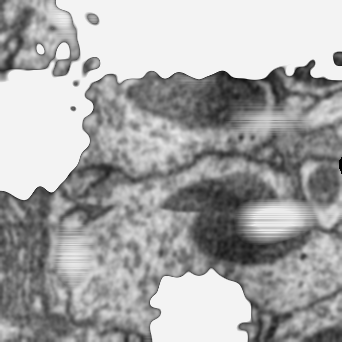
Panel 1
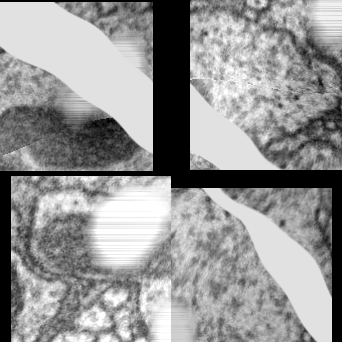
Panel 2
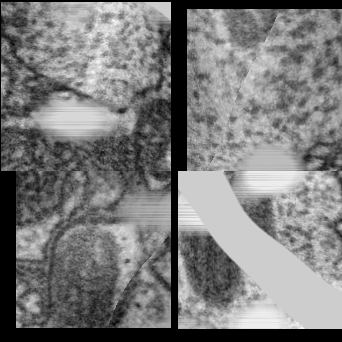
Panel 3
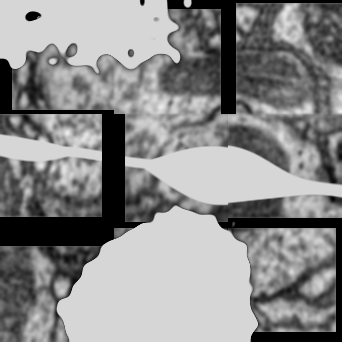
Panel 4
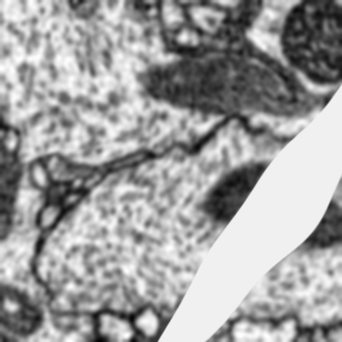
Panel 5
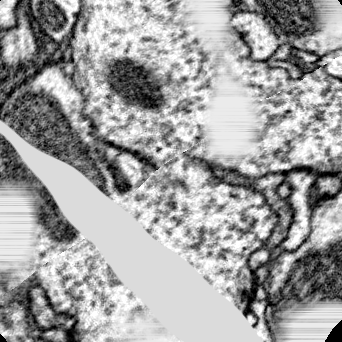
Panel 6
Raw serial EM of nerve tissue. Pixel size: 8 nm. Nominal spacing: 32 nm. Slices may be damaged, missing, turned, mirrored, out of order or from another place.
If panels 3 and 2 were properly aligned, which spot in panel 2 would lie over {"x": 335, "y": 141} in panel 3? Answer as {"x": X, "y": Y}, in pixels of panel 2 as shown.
{"x": 318, "y": 198}

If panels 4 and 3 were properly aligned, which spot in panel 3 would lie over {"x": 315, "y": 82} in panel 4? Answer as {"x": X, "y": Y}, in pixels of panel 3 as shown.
{"x": 86, "y": 213}

